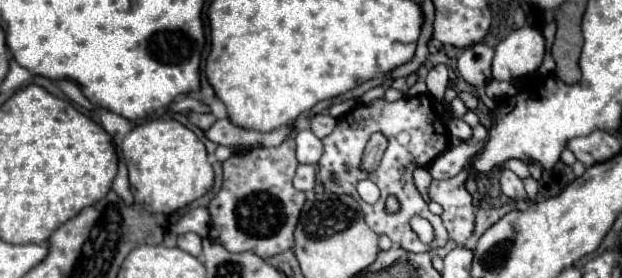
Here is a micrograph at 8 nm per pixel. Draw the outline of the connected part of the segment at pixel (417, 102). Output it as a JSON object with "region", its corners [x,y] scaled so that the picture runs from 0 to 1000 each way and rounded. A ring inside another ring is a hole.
{"region":[[[686,342],[658,349],[658,356],[635,363],[635,371],[622,371],[619,356],[606,356],[596,378],[577,378],[568,399],[555,406],[542,428],[542,457],[535,464],[532,486],[526,486],[519,500],[519,522],[523,522],[523,550],[513,579],[513,637],[516,637],[519,665],[529,687],[535,687],[535,698],[571,709],[587,766],[590,809],[603,838],[625,845],[625,860],[632,874],[638,874],[648,896],[664,903],[664,910],[703,896],[699,867],[693,867],[693,881],[683,881],[658,809],[661,781],[667,781],[667,773],[683,781],[683,723],[677,716],[677,701],[664,658],[664,615],[670,601],[693,594],[693,579],[699,565],[706,565],[722,529],[719,464],[709,442],[709,428],[696,406],[693,356]],[[600,478],[616,478],[625,500],[625,522],[622,522],[622,543],[619,543],[609,601],[596,622],[587,622],[587,615],[580,615],[577,594],[580,594],[584,536]],[[580,644],[596,644],[613,680],[613,716],[603,737],[593,737],[584,716],[577,716],[571,665]],[[625,701],[638,709],[638,723],[641,723],[638,766],[622,766],[622,752],[619,752],[619,716]]]}

